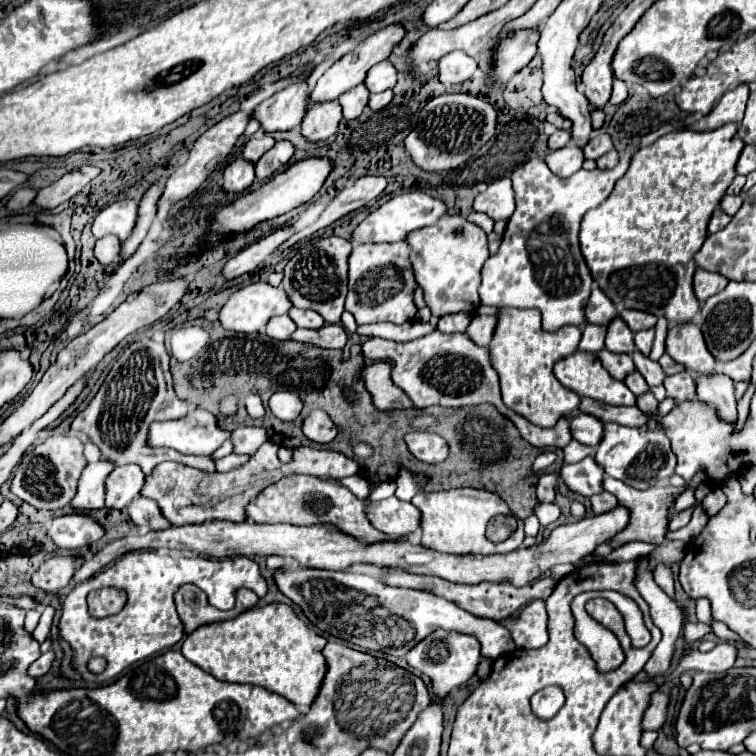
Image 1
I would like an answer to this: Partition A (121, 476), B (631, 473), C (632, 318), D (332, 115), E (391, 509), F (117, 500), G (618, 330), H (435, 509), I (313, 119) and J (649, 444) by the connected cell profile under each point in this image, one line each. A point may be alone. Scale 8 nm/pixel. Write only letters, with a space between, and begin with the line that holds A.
A F
B J
C
D I
E
G
H

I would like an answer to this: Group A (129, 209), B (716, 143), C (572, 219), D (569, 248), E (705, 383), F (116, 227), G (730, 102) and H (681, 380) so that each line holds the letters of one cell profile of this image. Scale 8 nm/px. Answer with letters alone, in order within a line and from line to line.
A F
B
C D
E
G
H

